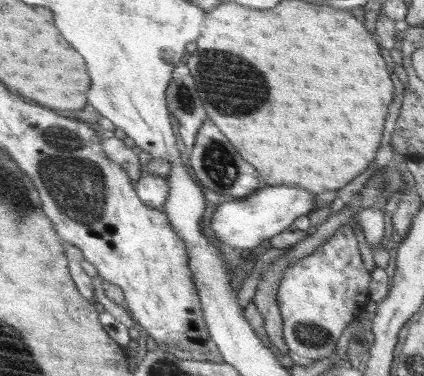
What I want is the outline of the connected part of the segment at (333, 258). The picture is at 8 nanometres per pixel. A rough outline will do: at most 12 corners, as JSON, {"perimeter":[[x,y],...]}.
{"perimeter":[[349,223],[291,262],[276,300],[301,357],[335,351],[369,301]]}

